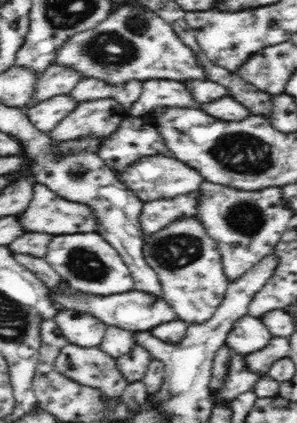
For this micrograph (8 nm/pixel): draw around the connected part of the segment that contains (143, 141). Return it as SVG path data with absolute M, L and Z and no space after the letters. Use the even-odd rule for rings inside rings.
M124 114L122 124L97 150L97 156L114 172L124 172L144 156L172 157L154 126L145 117Z

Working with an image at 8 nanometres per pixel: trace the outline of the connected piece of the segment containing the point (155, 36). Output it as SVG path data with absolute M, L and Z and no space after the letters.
M121 3L114 6L109 15L91 29L69 36L56 51L53 60L58 66L69 66L81 74L81 78L97 78L108 84L120 86L130 80L166 79L180 82L205 78L205 70L197 61L195 52L184 44L168 21L138 4Z

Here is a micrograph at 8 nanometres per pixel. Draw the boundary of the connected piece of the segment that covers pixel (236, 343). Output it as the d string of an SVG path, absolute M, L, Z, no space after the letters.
M246 315L234 322L232 330L225 338L225 345L229 346L233 353L247 355L264 348L272 337L272 333L264 326L260 317Z

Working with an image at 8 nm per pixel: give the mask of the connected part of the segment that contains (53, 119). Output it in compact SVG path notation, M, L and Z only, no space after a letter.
M59 95L40 102L34 107L28 107L28 110L24 111L31 124L42 133L47 134L54 130L66 118L66 115L73 112L76 106L78 106L78 101L74 101L74 98Z

